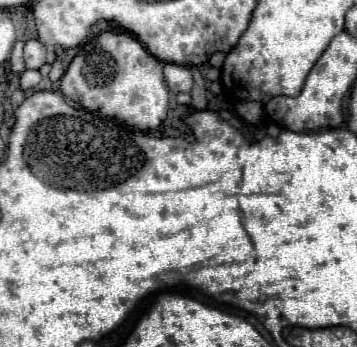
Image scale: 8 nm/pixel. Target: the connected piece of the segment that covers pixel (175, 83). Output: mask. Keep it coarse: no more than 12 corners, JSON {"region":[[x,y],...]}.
{"region":[[166,63],[164,77],[174,93],[192,89],[186,65]]}

